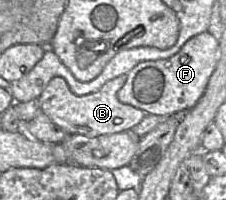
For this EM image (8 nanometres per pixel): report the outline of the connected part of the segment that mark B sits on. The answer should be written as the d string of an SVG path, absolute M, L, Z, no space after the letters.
M120 75L106 82L96 92L77 95L64 78L54 77L38 97L40 112L69 134L95 137L130 131L147 113L118 99L118 91L124 86L126 79L126 75Z

